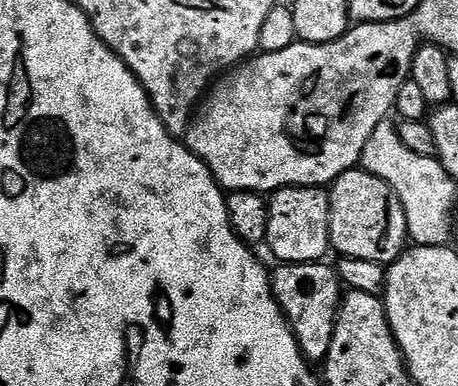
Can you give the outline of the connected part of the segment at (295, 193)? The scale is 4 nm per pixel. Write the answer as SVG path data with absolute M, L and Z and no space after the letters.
M290 185L286 189L277 189L271 194L268 201L268 240L266 242L267 248L272 248L272 253L277 257L277 262L287 263L289 265L311 265L313 263L320 263L325 260L324 257L330 253L330 203L328 202L329 190L324 187L317 187L315 185Z

